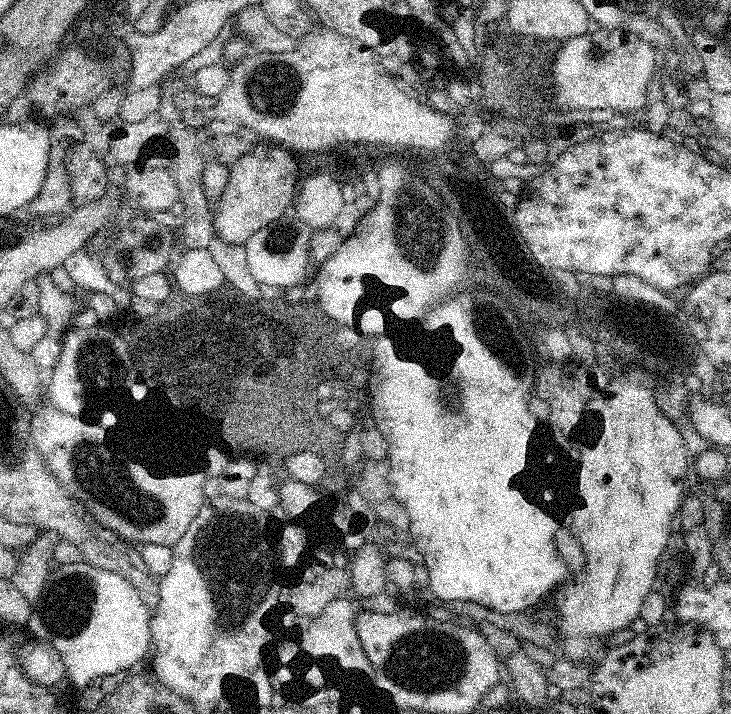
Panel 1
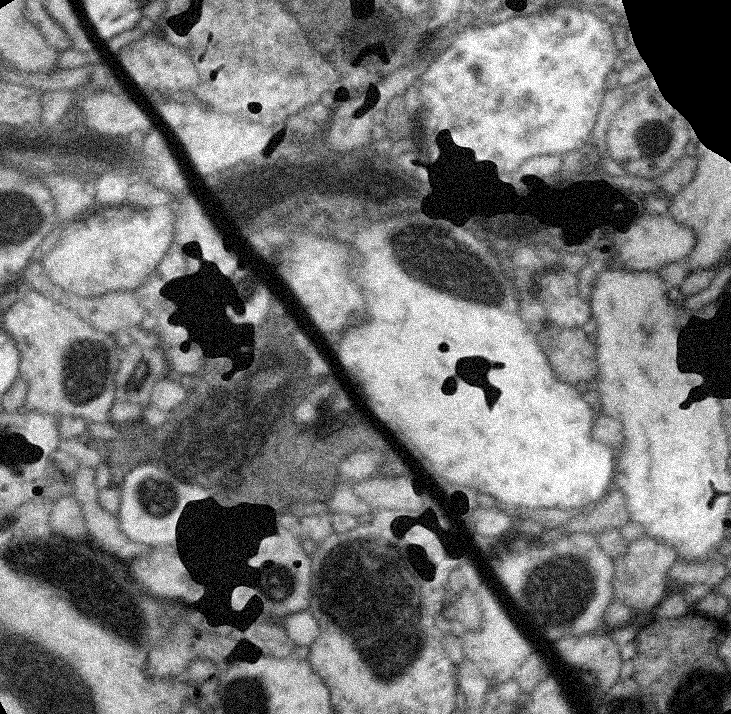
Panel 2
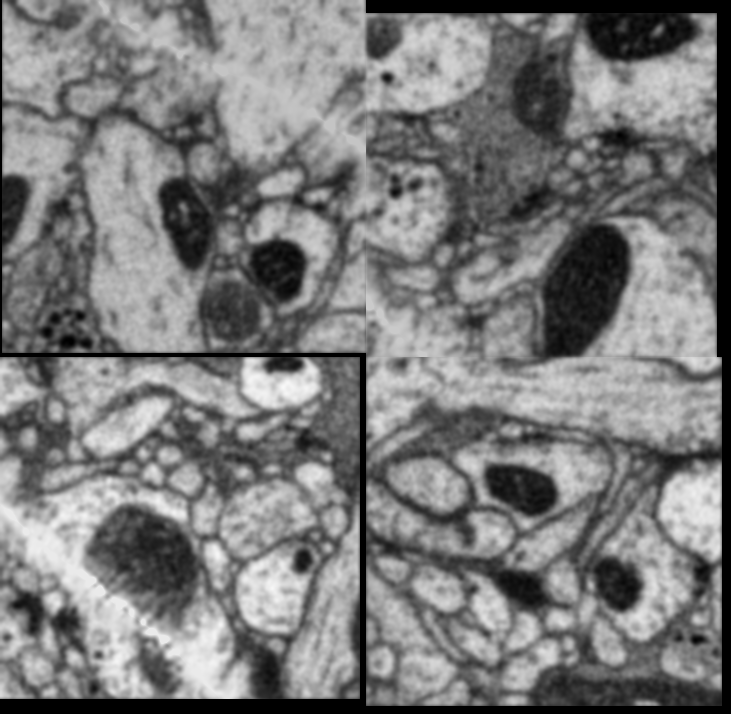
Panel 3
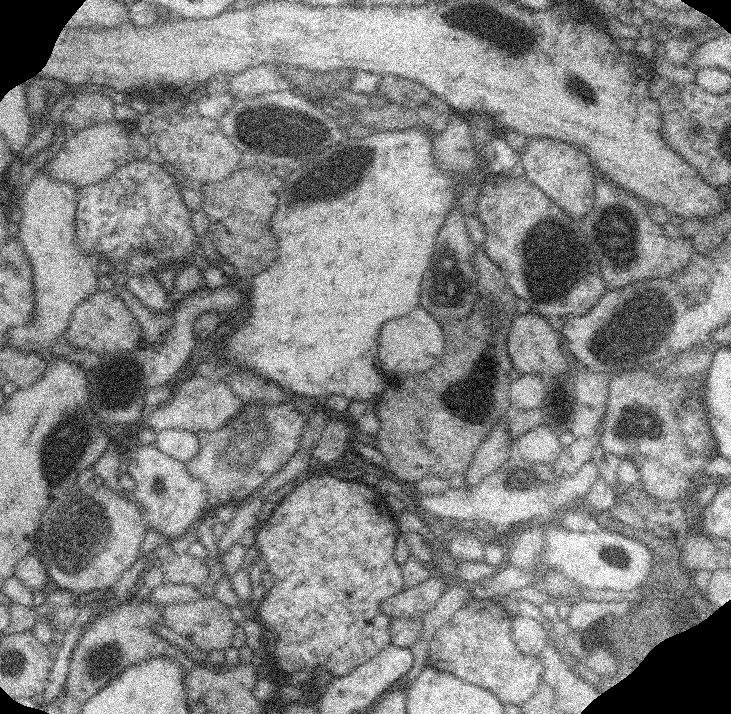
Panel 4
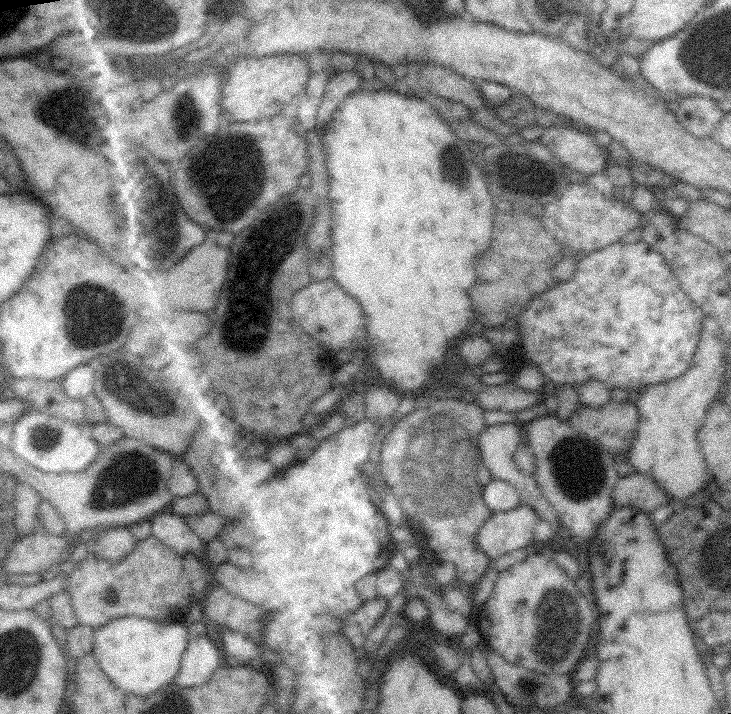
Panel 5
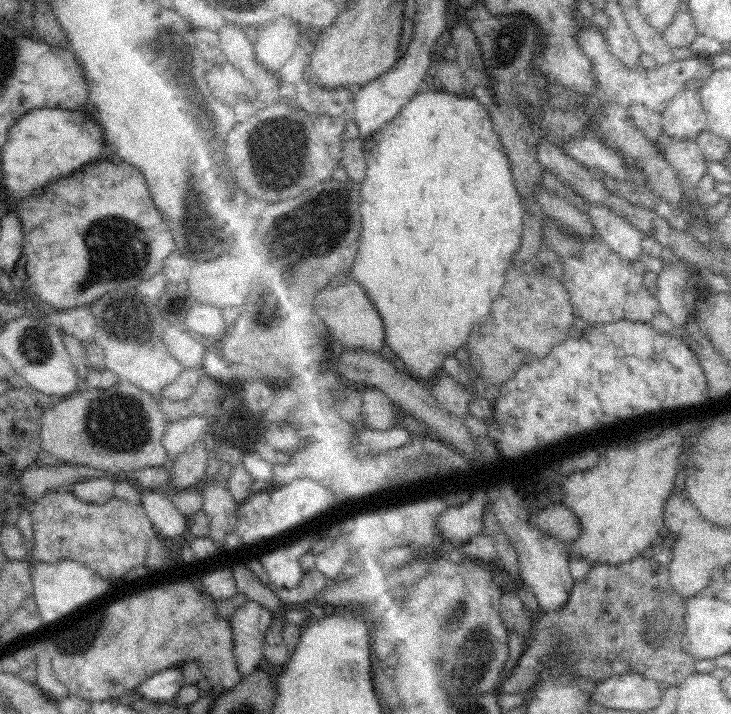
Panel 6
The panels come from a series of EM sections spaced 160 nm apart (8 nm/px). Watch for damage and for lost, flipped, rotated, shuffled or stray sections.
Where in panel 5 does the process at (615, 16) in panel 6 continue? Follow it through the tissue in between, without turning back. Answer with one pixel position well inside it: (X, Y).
(544, 2)

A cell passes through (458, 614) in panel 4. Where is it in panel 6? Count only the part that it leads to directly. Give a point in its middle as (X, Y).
(111, 538)

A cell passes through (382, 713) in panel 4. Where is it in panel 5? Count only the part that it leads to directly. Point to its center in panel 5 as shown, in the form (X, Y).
(201, 662)

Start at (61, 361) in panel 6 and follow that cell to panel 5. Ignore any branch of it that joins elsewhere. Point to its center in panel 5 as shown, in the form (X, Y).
(51, 445)

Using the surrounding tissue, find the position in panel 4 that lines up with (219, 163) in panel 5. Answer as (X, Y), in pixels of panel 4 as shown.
(570, 244)

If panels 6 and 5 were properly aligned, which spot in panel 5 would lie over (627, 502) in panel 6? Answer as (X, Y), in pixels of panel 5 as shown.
(671, 451)

